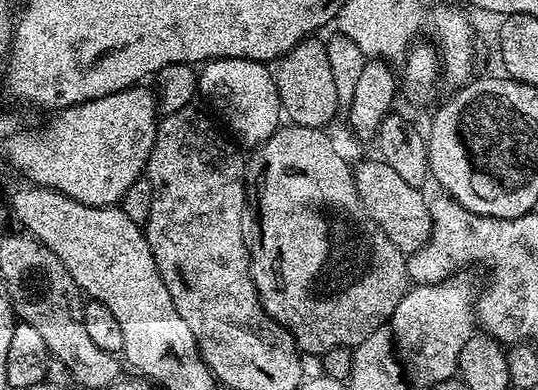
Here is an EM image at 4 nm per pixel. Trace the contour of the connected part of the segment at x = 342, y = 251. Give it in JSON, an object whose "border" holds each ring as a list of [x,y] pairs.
{"border":[[[291,123],[289,126],[279,127],[278,131],[272,134],[272,138],[268,138],[257,149],[258,168],[262,171],[262,181],[258,184],[258,241],[255,244],[253,241],[249,245],[254,285],[262,308],[277,324],[289,330],[303,353],[311,352],[314,358],[321,358],[328,350],[337,348],[353,350],[359,344],[363,344],[381,324],[390,319],[396,306],[408,291],[406,256],[378,229],[376,222],[372,222],[370,215],[362,209],[351,165],[349,163],[346,165],[346,160],[338,153],[337,146],[324,133],[326,132],[322,128],[309,128]]]}

